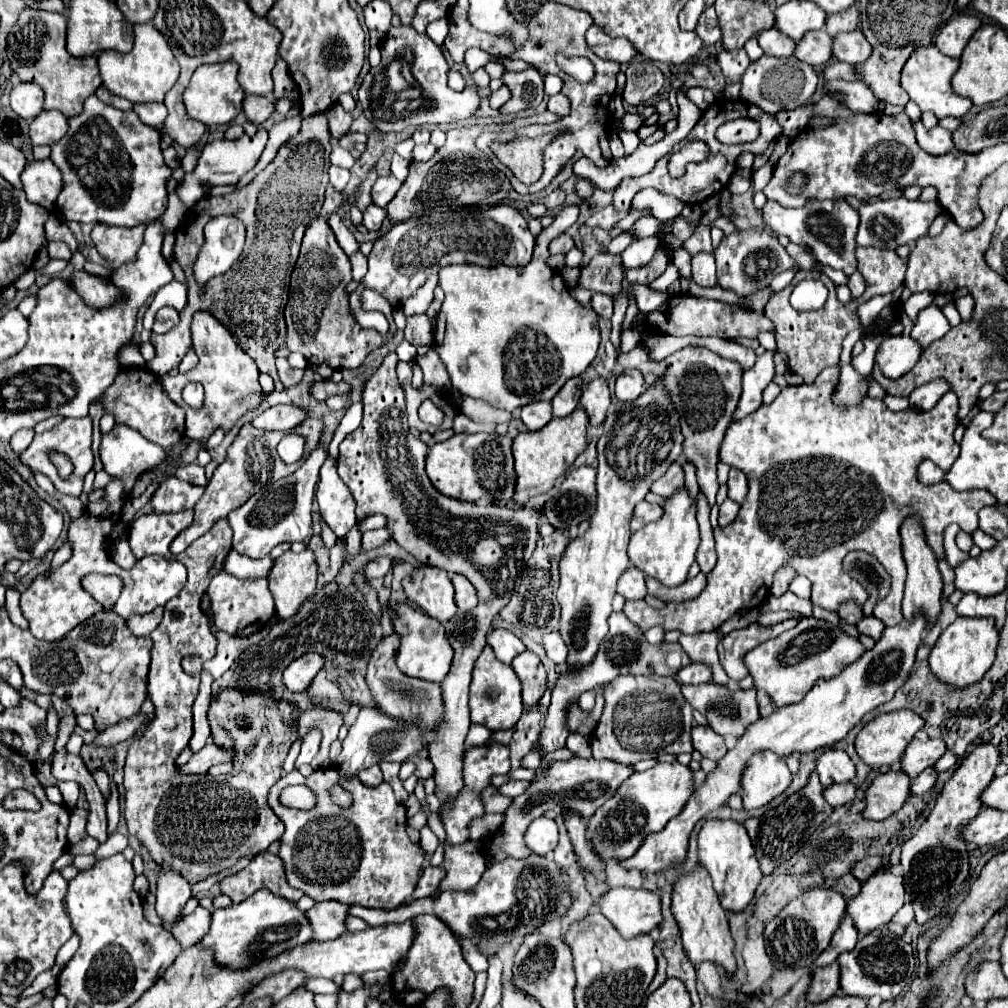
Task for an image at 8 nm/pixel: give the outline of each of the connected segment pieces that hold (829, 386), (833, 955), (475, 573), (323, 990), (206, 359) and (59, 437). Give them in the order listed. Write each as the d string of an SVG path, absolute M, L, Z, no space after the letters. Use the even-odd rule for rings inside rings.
M829 366L829 368L825 368L825 370L817 376L817 380L815 380L813 384L785 386L785 388L781 390L781 394L779 394L769 406L763 404L761 408L757 408L757 410L755 410L753 414L749 414L747 418L729 424L727 434L725 434L725 440L723 440L723 446L721 446L721 460L723 460L725 464L735 466L735 468L739 468L739 470L743 470L743 472L747 474L747 480L749 480L749 494L747 494L745 502L741 504L741 510L739 510L737 518L735 518L729 526L723 526L723 528L719 526L719 528L713 532L713 536L715 536L715 546L717 546L717 556L719 556L717 566L707 574L707 586L705 586L705 590L703 590L697 598L693 598L693 600L685 600L685 602L679 602L679 604L677 604L677 602L669 602L669 604L667 604L665 608L661 608L661 610L651 608L645 600L637 600L637 602L627 600L625 606L623 606L623 614L625 614L633 624L637 624L639 628L643 628L643 632L647 632L653 624L655 624L655 626L661 626L665 632L669 632L669 630L679 630L681 634L711 632L711 630L719 628L725 620L729 620L731 616L735 616L737 612L741 612L741 610L751 610L751 608L759 608L759 606L765 602L765 594L769 594L769 588L771 588L771 580L773 580L775 570L781 568L781 566L791 566L791 568L795 568L801 576L807 576L807 578L813 582L811 602L817 604L817 606L821 606L821 608L825 608L825 610L837 612L837 610L839 610L839 604L841 604L843 600L849 600L849 598L855 598L859 604L863 604L863 602L867 600L865 588L863 588L859 582L853 582L853 578L851 578L851 576L843 570L843 566L841 566L843 558L845 558L849 552L853 552L853 550L865 550L865 552L873 554L873 556L883 564L883 568L889 572L889 576L891 576L891 590L889 590L889 594L887 594L881 602L877 602L877 606L873 608L873 616L877 616L877 620L881 620L885 626L895 626L897 622L903 620L903 586L905 586L907 578L907 568L905 560L903 560L903 552L901 552L901 536L899 536L899 528L901 528L903 520L905 520L909 514L919 514L919 516L921 516L921 522L923 522L923 528L925 528L925 534L927 534L927 542L931 544L933 550L939 550L939 554L945 556L945 550L943 550L943 530L945 530L949 524L955 522L955 524L961 526L961 530L973 534L973 532L977 530L977 512L979 512L983 506L993 506L993 504L995 504L995 498L993 498L989 492L985 492L985 490L959 492L959 490L951 488L945 480L943 480L943 482L937 482L937 484L931 484L931 486L921 484L921 482L917 480L917 466L919 466L923 460L929 458L929 460L935 462L943 472L949 472L951 464L953 464L953 462L957 460L957 456L959 456L959 444L953 440L953 432L955 432L957 424L959 424L959 416L957 416L959 404L957 404L957 394L955 394L955 392L947 392L947 394L935 404L935 408L931 408L931 410L927 410L927 412L915 410L915 408L907 408L905 412L891 412L891 410L883 404L883 400L869 398L869 396L865 396L865 400L861 400L861 404L857 404L857 406L837 406L837 404L833 404L831 398L833 398L833 392L835 392L835 388L837 388L837 380L839 380L839 368L837 368L837 366Z
M845 914L837 932L833 934L833 940L829 944L829 948L817 958L817 966L829 966L831 962L837 960L837 956L845 950L853 950L857 944L857 928L853 928L853 920L849 920L849 916Z
M389 352L389 354L385 356L385 360L381 362L381 366L379 366L379 368L373 372L373 376L365 382L363 400L361 400L361 402L363 402L363 420L361 420L361 426L359 426L355 432L351 432L351 434L341 442L341 446L339 446L339 458L337 458L337 472L339 472L339 478L345 482L345 486L351 490L351 494L353 494L353 498L355 498L355 502L357 502L357 518L359 518L359 520L365 518L365 516L371 516L371 514L383 514L383 516L387 518L387 528L391 530L395 542L397 542L401 548L405 548L415 560L419 560L421 564L427 564L427 566L437 566L437 568L443 568L443 570L447 570L447 572L457 572L457 574L467 576L467 578L471 580L471 584L477 588L477 594L479 594L479 604L477 604L473 610L469 610L469 612L457 612L449 622L445 622L445 634L447 634L449 644L451 644L453 650L455 650L455 656L453 656L453 664L451 664L451 670L449 670L447 678L441 682L443 704L445 704L445 716L443 716L443 720L441 720L441 724L439 724L439 736L437 736L435 742L431 742L431 746L429 746L429 756L431 756L431 762L435 764L435 784L437 784L437 786L435 786L435 794L437 794L437 798L439 798L439 802L441 802L441 808L439 808L439 812L441 812L443 808L447 808L447 804L453 802L453 796L457 796L457 792L461 790L461 768L463 768L463 754L465 754L465 736L467 736L469 724L471 724L471 722L469 722L469 704L467 704L467 702L469 702L471 670L473 670L473 664L475 664L475 660L479 658L481 650L483 650L485 644L487 644L487 634L491 632L493 616L511 600L513 592L515 592L515 590L519 588L519 584L521 584L521 574L523 574L525 564L527 564L527 560L531 558L531 554L533 554L533 550L535 550L535 542L537 542L537 538L539 538L539 534L537 534L537 520L541 518L541 510L531 510L531 508L517 508L517 510L513 510L513 508L501 508L501 506L495 506L495 504L487 506L485 502L467 504L467 502L459 502L459 500L447 498L447 496L443 496L441 492L437 492L437 490L433 488L431 480L429 480L427 474L425 474L425 456L427 456L427 450L429 450L427 444L421 442L415 434L411 434L409 424L407 424L407 440L391 440L393 434L399 432L401 426L405 426L405 394L403 394L401 384L399 384L397 378L395 378L395 366L397 366L397 362L399 362L397 354L395 354L395 352Z
M309 978L305 988L313 994L335 994L339 990L339 986L327 978Z
M197 312L193 316L191 334L193 334L193 350L199 356L199 364L187 374L177 374L177 376L165 374L160 382L167 392L167 396L177 406L181 406L187 414L185 436L189 436L189 440L203 440L203 438L209 438L217 428L221 428L223 432L229 432L239 422L239 418L245 416L247 412L255 410L263 402L265 396L263 396L263 390L259 386L257 366L237 346L233 336L227 332L227 328L217 318L213 318L209 312ZM197 380L205 388L205 406L199 410L189 408L181 400L181 390L185 388L185 384L197 382Z
M65 418L57 426L53 426L49 432L37 434L31 442L31 446L21 454L23 464L27 464L31 470L41 470L51 480L57 491L78 497L82 492L83 476L93 466L93 454L91 454L91 418ZM51 452L61 452L73 462L73 474L67 478L61 478L55 472L55 464L49 460Z

